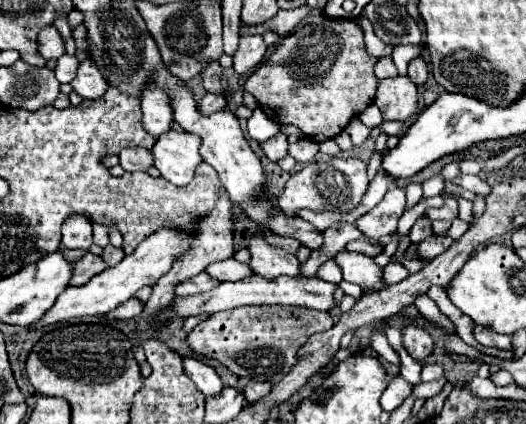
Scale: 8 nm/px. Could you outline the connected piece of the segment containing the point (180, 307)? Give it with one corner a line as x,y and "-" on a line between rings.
253,274
249,278
237,280
237,282
221,282
217,288
205,292
205,294
197,294
195,298
181,298
177,296
175,302
171,304
177,312
177,316
181,318
189,318
189,316
197,316
201,312
207,314
215,314
221,310
233,310
239,306
249,306
249,304
289,304
289,306
307,306
313,310
325,310
329,312
335,304
333,304
333,294
337,290
339,284
331,284
325,282
317,276
311,278
289,278
289,276
279,276
279,278
263,278
259,274

